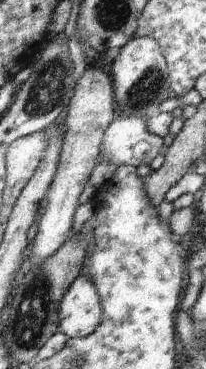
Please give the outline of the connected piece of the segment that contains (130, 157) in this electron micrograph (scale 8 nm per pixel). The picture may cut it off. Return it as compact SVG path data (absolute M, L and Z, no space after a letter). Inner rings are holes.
M115 115L104 130L98 162L104 159L114 165L147 170L150 161L160 155L164 147L161 137L146 131L147 119Z

